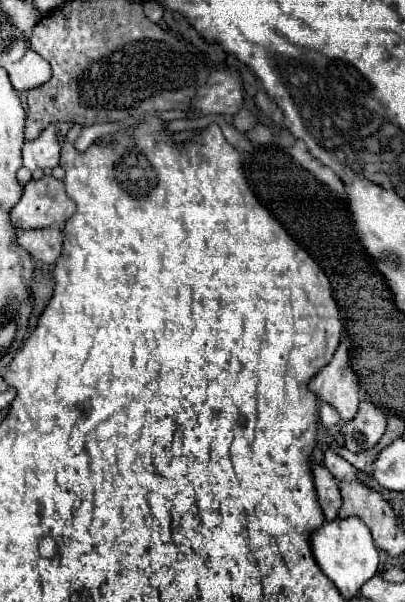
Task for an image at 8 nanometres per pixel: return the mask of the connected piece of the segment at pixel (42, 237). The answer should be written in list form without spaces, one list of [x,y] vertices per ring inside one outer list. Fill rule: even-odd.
[[[36,228],[20,232],[18,244],[26,248],[34,260],[54,264],[62,252],[62,230],[60,228]]]

